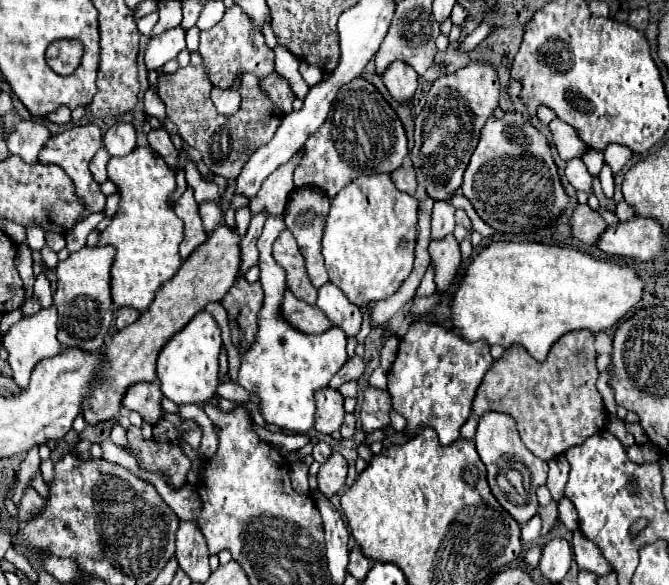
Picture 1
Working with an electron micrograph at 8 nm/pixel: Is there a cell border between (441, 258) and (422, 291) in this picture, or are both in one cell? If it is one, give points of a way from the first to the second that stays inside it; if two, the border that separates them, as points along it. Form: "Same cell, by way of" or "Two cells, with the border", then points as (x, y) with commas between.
Two cells, with the border (430, 267), (432, 267), (435, 272), (435, 283), (437, 293)

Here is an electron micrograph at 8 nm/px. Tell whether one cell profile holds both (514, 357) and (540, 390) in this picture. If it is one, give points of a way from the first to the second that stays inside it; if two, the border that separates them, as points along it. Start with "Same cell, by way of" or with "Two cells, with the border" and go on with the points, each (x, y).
Same cell, by way of (523, 378)

